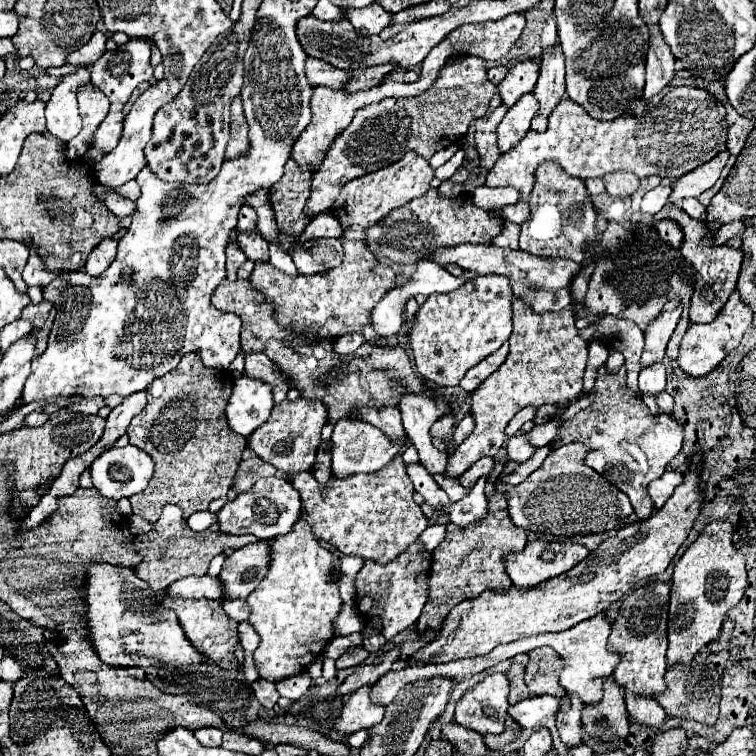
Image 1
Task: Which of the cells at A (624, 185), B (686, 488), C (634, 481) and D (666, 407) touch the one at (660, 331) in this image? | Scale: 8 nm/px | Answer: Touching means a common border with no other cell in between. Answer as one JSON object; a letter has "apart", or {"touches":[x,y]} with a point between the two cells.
{"A":"apart","B":"apart","C":"apart","D":"apart"}

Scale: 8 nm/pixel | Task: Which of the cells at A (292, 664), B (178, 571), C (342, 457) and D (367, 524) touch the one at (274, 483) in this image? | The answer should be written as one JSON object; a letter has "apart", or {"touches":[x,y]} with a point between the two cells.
{"A":{"touches":[286,532]},"B":{"touches":[236,535]},"C":"apart","D":{"touches":[297,491]}}

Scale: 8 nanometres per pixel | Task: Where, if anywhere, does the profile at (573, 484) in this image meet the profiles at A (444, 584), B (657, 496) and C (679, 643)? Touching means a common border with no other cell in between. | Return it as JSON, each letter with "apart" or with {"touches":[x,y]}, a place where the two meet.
{"A":{"touches":[508,512]},"B":"apart","C":"apart"}

